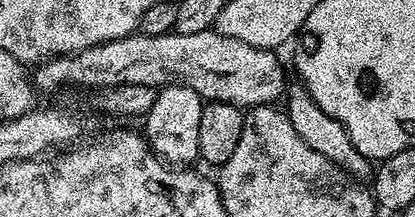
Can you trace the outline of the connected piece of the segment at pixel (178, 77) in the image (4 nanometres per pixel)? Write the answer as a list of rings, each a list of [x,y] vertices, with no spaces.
[[[214,29],[177,35],[142,35],[133,33],[109,43],[99,43],[74,55],[58,55],[35,68],[37,92],[52,91],[63,83],[81,83],[91,89],[142,85],[161,88],[173,81],[199,93],[201,99],[214,103],[233,103],[247,109],[272,105],[285,94],[284,67],[275,50],[258,49],[246,41],[219,35]]]

